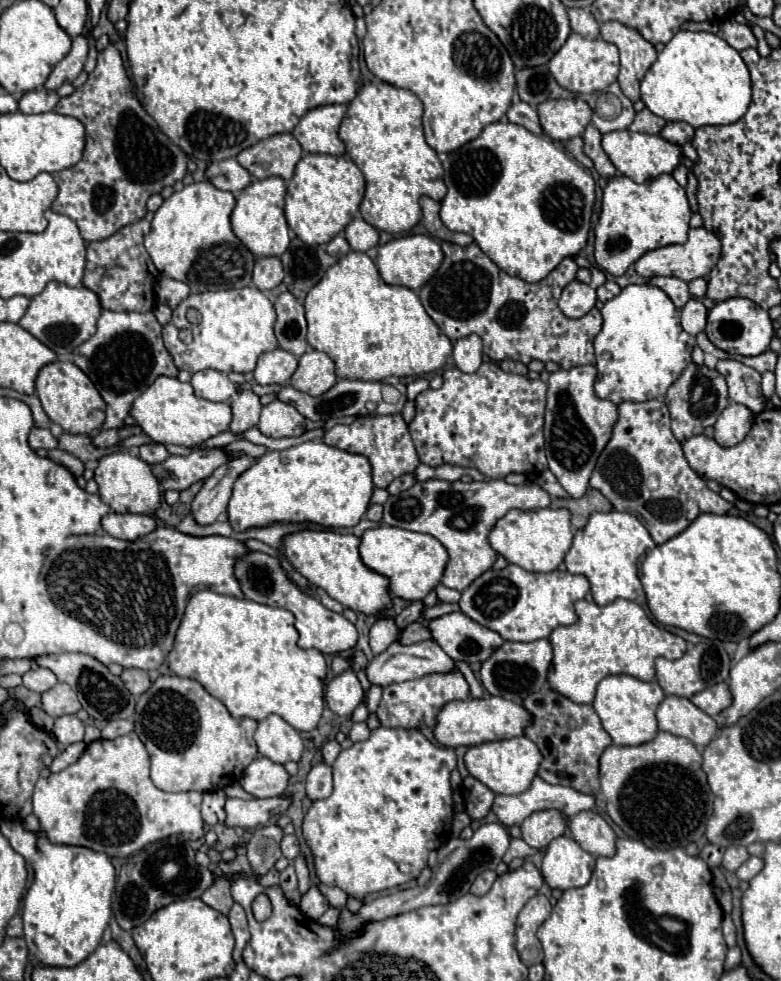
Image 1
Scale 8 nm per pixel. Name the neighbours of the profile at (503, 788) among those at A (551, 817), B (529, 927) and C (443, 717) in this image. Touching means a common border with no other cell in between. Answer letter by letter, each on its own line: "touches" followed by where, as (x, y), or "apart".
A: apart
B: apart
C: touches (493, 740)

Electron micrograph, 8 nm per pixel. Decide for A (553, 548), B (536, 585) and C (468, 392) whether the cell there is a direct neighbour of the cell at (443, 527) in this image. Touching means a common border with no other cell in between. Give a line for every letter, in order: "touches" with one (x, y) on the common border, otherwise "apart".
A: touches (503, 516)
B: touches (475, 578)
C: touches (495, 479)

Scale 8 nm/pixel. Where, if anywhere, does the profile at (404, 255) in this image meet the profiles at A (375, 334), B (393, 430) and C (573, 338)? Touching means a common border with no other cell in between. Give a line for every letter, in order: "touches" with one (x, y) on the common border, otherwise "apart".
A: touches (387, 282)
B: apart
C: touches (437, 267)

